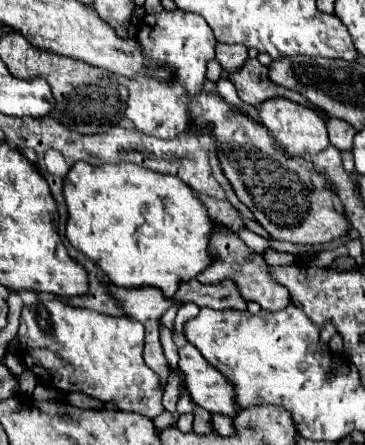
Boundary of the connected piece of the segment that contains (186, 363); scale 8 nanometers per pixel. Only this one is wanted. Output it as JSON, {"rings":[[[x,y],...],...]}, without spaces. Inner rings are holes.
{"rings":[[[184,344],[180,350],[180,370],[186,374],[186,388],[192,400],[210,414],[226,414],[234,418],[238,408],[234,406],[234,386],[220,370],[210,366],[200,350],[192,344]]]}

